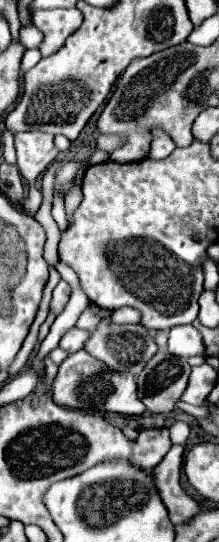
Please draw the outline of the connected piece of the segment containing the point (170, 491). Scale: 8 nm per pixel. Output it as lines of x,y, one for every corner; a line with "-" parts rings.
173,445
165,459
153,469
153,477
165,507
169,509
169,519
173,525
183,525
199,513
199,503
189,497
181,487
181,467
183,467
183,445

